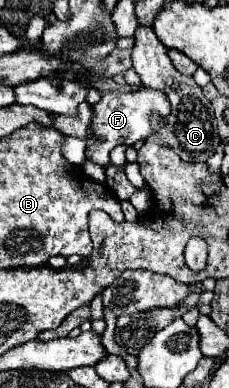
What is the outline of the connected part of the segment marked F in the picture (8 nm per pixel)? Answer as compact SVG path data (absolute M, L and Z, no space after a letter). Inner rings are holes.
M139 89L139 91L127 91L127 93L103 93L101 101L93 107L95 115L93 115L93 123L91 129L93 133L103 141L97 147L89 147L87 149L87 159L93 159L97 165L107 165L103 161L109 159L109 151L123 143L123 145L133 145L139 139L147 139L149 135L153 135L153 127L161 127L159 123L153 123L153 115L159 115L159 119L165 123L165 119L169 117L169 99L163 91L149 91L149 89Z

